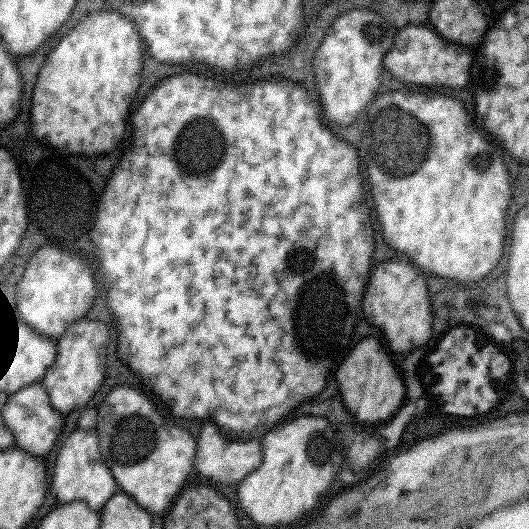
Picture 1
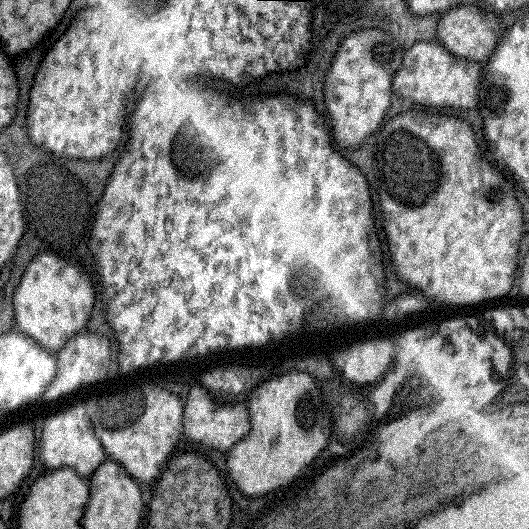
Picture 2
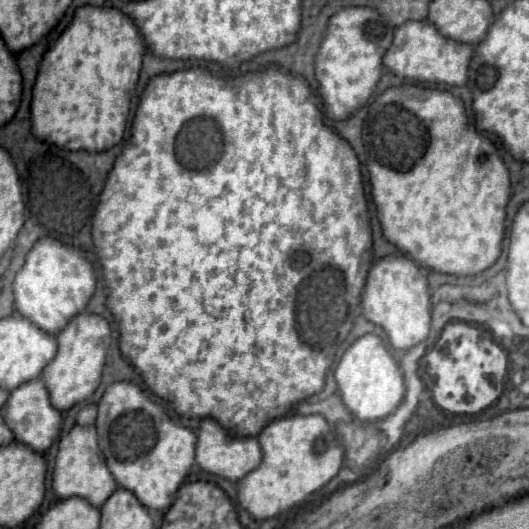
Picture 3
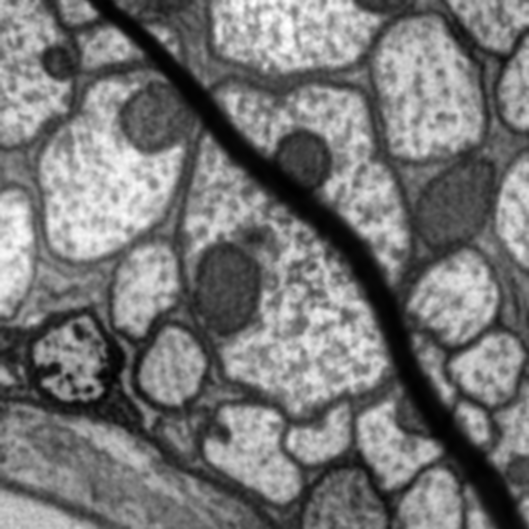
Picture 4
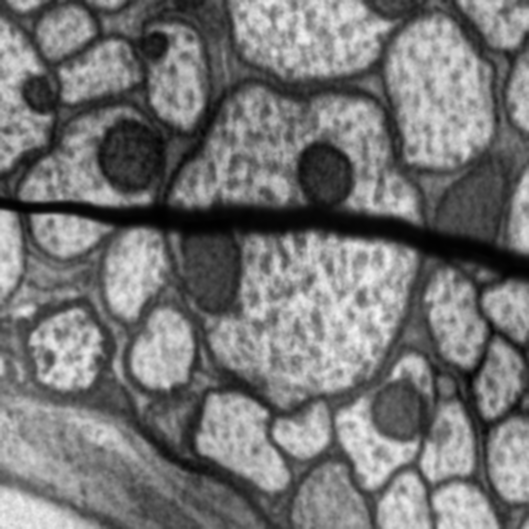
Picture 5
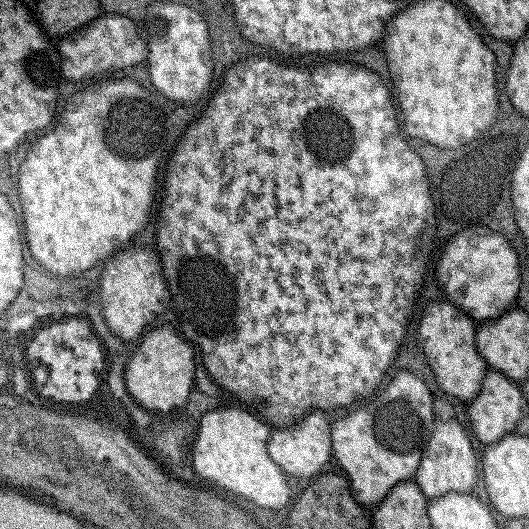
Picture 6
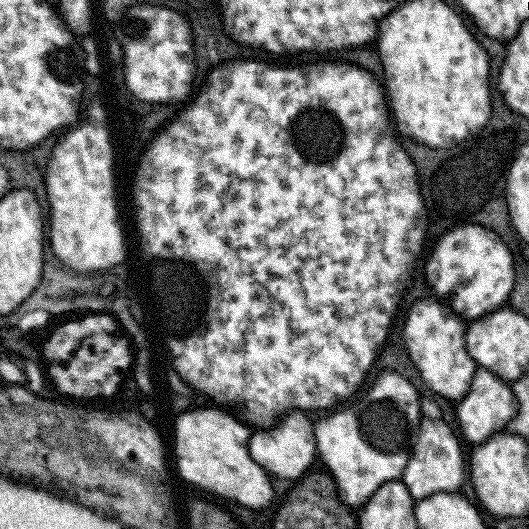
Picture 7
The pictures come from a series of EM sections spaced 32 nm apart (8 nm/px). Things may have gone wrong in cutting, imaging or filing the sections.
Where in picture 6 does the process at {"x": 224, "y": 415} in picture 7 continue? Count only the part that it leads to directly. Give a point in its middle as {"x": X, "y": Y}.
{"x": 232, "y": 450}

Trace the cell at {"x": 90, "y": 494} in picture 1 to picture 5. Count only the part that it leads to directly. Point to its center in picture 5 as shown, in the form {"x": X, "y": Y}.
{"x": 450, "y": 449}

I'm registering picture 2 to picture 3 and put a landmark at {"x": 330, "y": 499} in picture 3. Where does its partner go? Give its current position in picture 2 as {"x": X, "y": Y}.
{"x": 320, "y": 473}

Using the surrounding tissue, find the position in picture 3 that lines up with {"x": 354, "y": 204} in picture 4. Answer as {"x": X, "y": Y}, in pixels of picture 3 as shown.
{"x": 146, "y": 183}

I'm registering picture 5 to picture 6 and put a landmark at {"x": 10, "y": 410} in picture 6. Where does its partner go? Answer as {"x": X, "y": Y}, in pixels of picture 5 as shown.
{"x": 11, "y": 398}

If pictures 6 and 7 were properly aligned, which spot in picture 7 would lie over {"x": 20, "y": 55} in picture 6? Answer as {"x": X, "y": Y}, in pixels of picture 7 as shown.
{"x": 42, "y": 52}

